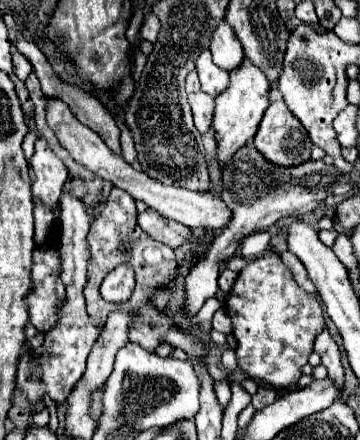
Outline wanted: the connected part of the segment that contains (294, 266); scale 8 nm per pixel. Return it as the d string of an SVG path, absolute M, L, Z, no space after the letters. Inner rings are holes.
M284 250L284 252L280 254L280 258L282 258L282 262L290 268L290 272L294 274L294 280L296 280L306 292L316 294L316 286L314 286L312 280L308 280L308 274L306 274L306 268L302 266L302 262L300 262L292 252L288 252L288 250Z

